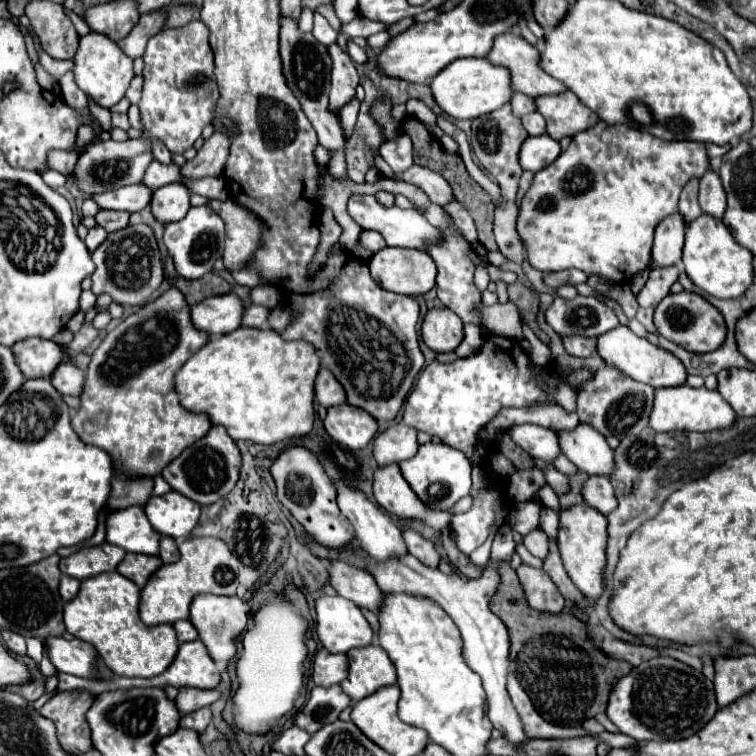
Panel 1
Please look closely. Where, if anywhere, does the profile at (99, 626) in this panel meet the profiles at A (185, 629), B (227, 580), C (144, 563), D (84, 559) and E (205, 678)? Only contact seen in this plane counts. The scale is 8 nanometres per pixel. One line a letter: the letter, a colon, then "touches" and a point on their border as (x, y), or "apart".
A: touches (176, 633)
B: touches (141, 617)
C: touches (128, 578)
D: touches (98, 574)
E: touches (170, 664)

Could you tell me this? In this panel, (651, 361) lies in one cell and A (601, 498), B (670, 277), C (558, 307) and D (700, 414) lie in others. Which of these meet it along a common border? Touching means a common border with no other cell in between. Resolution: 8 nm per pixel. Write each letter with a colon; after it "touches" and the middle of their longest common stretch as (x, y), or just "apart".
A: apart
B: apart
C: touches (608, 330)
D: touches (670, 386)

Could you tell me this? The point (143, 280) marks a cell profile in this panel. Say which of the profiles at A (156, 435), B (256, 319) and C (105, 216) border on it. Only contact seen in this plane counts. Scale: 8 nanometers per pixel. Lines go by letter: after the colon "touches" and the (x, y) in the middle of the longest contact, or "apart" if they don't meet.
A: touches (142, 304)
B: apart
C: touches (119, 229)

